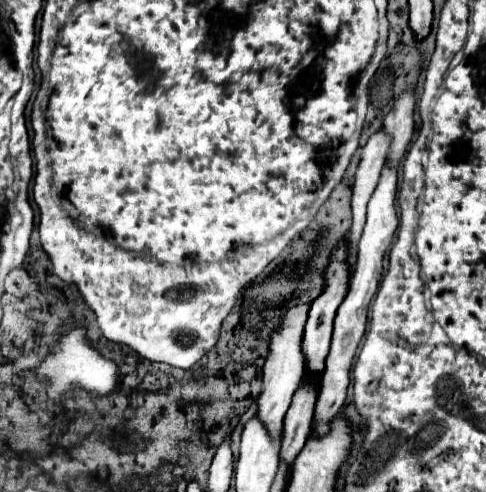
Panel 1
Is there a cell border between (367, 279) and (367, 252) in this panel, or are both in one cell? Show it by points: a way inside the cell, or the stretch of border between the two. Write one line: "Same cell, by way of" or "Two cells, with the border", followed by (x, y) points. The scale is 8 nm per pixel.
Same cell, by way of (367, 266)

